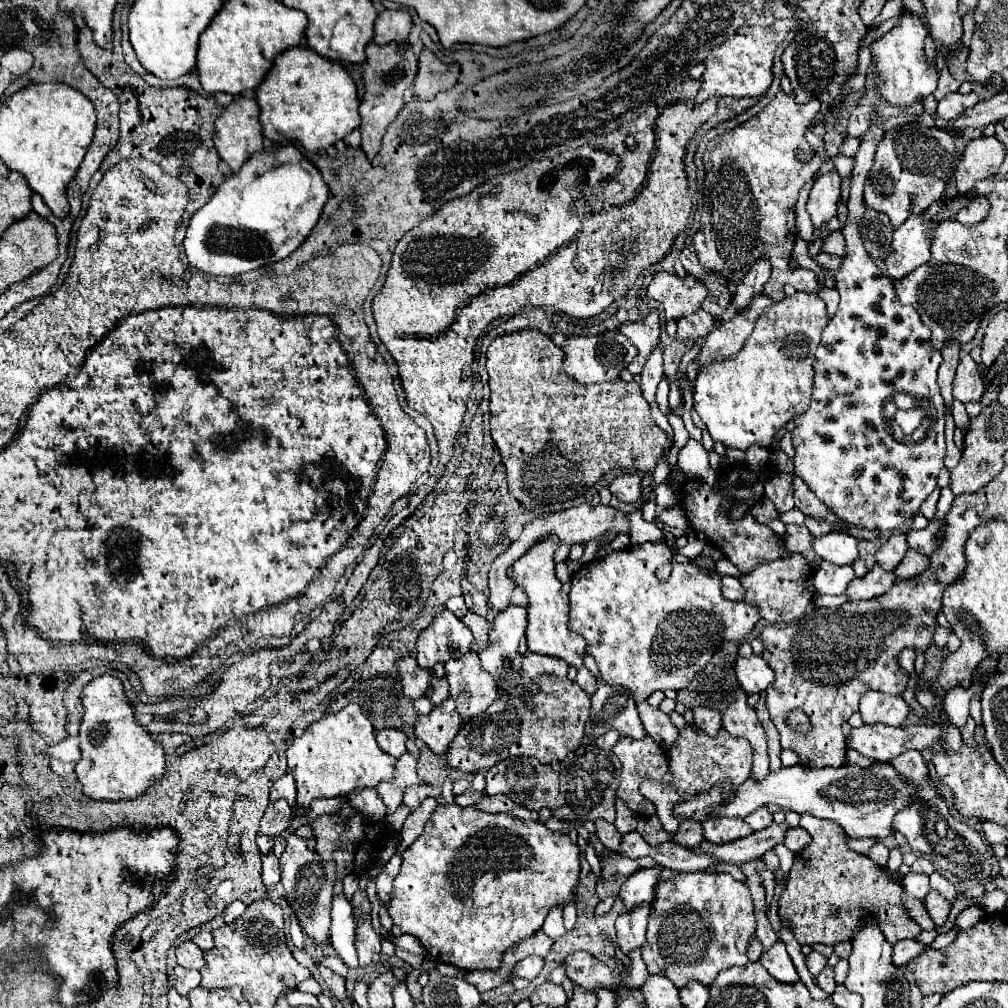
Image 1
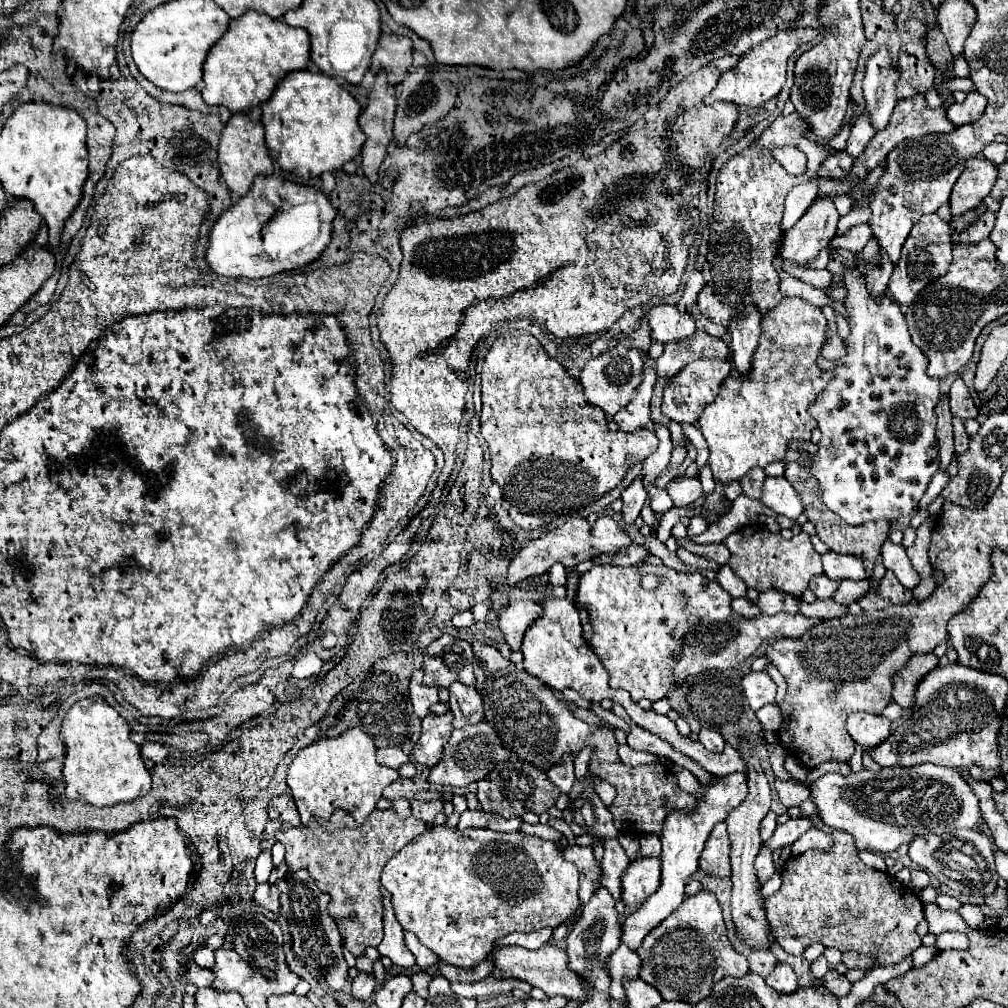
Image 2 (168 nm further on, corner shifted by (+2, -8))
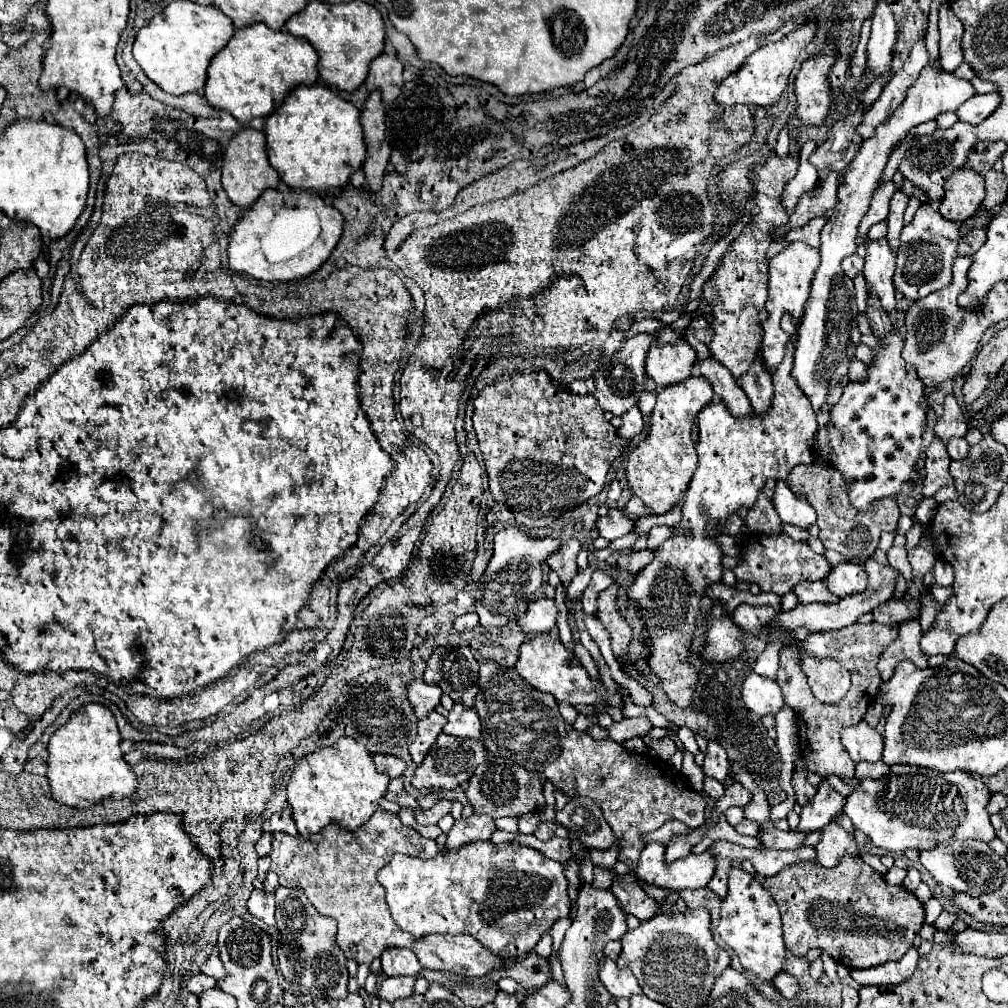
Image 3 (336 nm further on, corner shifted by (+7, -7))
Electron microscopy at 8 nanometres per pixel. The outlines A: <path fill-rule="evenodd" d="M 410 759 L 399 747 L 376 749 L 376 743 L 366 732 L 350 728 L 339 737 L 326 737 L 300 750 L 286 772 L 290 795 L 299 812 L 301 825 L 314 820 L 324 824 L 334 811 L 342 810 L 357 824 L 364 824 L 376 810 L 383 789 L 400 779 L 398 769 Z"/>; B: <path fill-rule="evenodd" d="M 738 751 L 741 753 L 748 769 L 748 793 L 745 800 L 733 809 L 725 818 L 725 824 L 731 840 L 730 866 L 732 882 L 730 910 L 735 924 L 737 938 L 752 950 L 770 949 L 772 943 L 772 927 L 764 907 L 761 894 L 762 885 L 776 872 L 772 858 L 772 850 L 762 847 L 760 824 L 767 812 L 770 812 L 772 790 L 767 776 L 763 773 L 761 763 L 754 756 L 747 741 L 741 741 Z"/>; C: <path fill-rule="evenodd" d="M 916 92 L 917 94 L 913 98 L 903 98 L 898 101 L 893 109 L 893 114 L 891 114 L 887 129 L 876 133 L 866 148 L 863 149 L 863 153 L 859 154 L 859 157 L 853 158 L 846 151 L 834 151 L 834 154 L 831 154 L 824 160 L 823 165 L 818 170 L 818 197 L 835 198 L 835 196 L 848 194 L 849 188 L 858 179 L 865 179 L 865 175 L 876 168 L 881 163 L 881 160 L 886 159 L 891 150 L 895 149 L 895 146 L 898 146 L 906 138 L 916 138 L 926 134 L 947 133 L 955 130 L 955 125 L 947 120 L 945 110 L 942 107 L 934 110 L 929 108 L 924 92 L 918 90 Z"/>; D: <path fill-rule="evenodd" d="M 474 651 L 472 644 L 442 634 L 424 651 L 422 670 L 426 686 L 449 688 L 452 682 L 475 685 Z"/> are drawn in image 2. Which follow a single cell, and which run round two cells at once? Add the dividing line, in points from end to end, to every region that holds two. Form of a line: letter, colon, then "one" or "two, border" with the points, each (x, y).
A: two, border (376, 749), (376, 761), (397, 770)
B: two, border (762, 847), (756, 854), (753, 862), (758, 882), (761, 885)
C: two, border (854, 158), (849, 171), (843, 178), (827, 177), (819, 180)
D: one

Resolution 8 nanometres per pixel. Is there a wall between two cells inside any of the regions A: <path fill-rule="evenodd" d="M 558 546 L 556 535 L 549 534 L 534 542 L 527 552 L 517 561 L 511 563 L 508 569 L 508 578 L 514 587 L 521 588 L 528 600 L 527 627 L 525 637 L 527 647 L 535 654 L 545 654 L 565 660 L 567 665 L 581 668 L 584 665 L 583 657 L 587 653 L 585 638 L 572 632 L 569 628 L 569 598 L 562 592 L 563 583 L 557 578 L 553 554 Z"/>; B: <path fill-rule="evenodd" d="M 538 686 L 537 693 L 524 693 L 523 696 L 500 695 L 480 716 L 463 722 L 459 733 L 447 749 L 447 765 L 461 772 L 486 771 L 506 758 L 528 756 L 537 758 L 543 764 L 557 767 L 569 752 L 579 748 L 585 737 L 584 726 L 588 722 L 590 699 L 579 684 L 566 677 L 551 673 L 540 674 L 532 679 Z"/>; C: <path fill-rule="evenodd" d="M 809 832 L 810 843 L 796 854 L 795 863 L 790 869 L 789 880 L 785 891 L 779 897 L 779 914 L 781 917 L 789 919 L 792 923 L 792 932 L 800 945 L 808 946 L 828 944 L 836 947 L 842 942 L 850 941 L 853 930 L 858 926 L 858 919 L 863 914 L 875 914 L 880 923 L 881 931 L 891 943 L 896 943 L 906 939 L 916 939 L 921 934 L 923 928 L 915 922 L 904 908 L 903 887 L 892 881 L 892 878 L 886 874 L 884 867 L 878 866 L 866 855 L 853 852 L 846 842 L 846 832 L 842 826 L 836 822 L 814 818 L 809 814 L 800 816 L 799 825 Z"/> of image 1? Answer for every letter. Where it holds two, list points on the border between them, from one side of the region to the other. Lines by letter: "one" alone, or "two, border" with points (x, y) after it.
A: one
B: one
C: one

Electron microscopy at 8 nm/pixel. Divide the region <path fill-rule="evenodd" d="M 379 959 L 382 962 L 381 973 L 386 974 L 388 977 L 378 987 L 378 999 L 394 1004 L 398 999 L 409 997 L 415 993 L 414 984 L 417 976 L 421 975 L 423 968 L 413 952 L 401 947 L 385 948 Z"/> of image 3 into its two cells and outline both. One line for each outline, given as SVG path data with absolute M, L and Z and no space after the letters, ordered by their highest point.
M401 947L385 948L379 958L381 960L381 973L389 977L394 976L420 976L422 967L418 958L409 949Z
M394 976L386 977L378 987L378 999L394 1004L398 999L414 994L414 984L417 977Z

